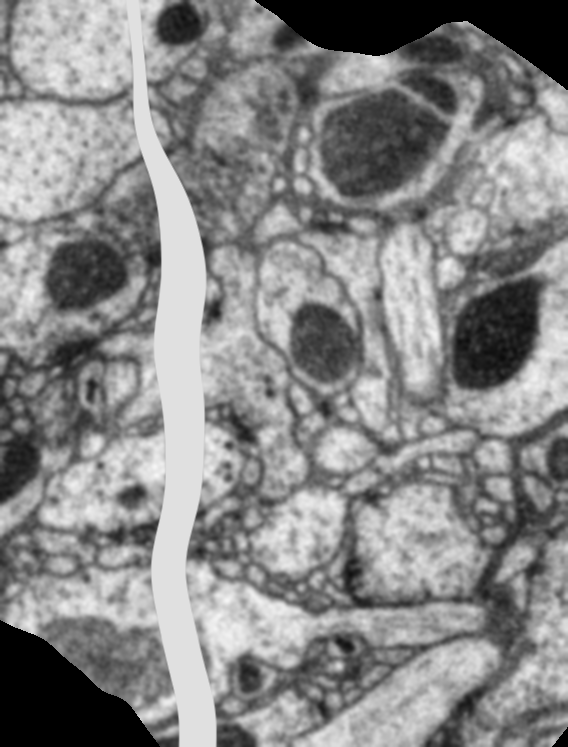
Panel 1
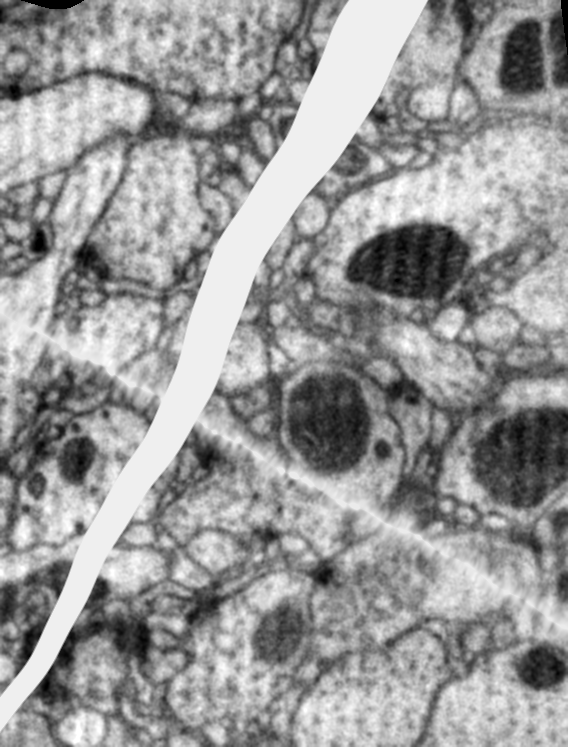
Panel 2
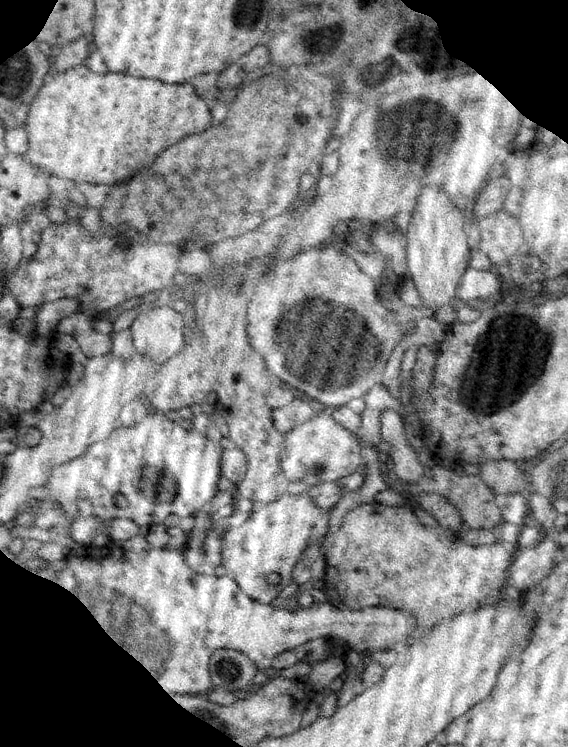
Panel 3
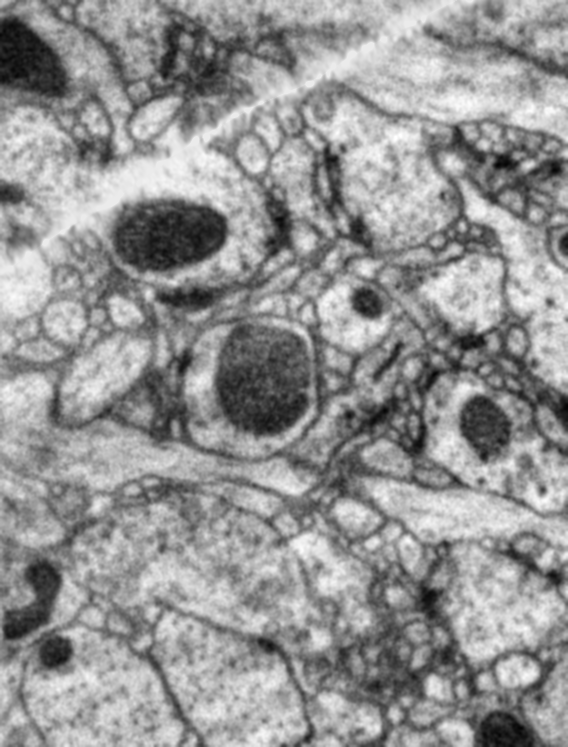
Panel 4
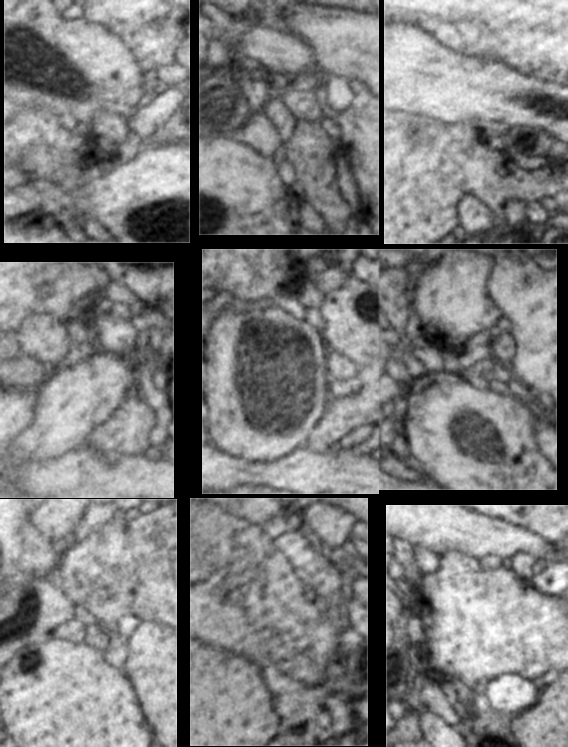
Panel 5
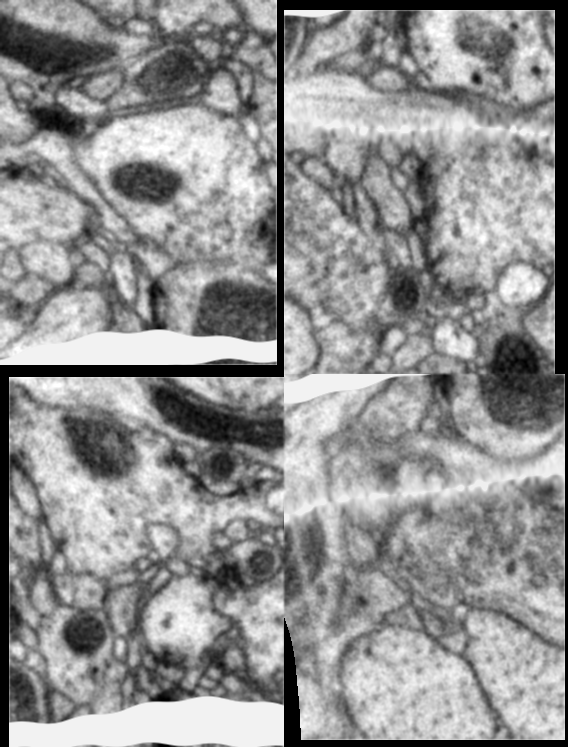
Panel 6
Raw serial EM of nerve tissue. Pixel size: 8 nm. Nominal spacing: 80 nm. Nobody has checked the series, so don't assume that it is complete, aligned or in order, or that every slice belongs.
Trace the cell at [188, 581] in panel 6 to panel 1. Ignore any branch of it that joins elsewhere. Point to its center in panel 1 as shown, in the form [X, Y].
[303, 533]

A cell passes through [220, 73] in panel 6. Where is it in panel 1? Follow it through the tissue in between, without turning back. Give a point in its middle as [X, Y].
[492, 456]

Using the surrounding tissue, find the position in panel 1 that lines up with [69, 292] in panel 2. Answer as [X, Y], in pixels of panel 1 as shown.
[310, 599]

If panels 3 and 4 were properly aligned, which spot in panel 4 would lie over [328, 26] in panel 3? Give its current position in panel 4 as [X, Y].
[24, 579]

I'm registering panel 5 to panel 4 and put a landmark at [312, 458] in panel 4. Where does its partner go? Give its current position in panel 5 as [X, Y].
[317, 457]

